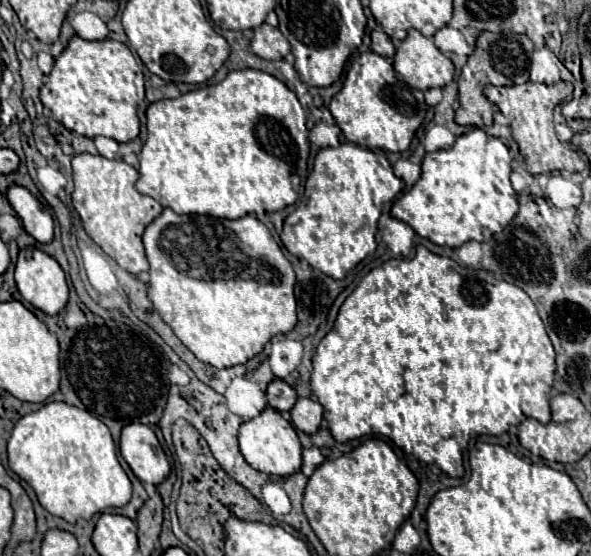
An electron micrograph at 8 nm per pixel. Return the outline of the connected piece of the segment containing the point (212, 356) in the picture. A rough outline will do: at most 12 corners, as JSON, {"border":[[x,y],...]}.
{"border":[[164,209],[148,297],[226,369],[296,325],[294,269],[254,215]]}

